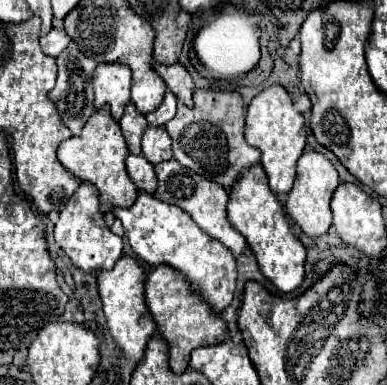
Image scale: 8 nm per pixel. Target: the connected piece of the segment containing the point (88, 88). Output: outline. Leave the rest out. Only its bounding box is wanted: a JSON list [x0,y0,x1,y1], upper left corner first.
[50,43,96,135]

